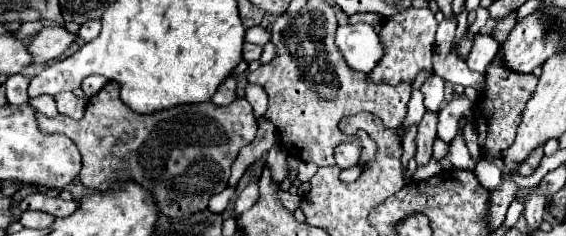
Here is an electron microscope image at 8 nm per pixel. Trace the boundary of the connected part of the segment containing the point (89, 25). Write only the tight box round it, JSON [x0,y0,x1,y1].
[78,21,101,42]

